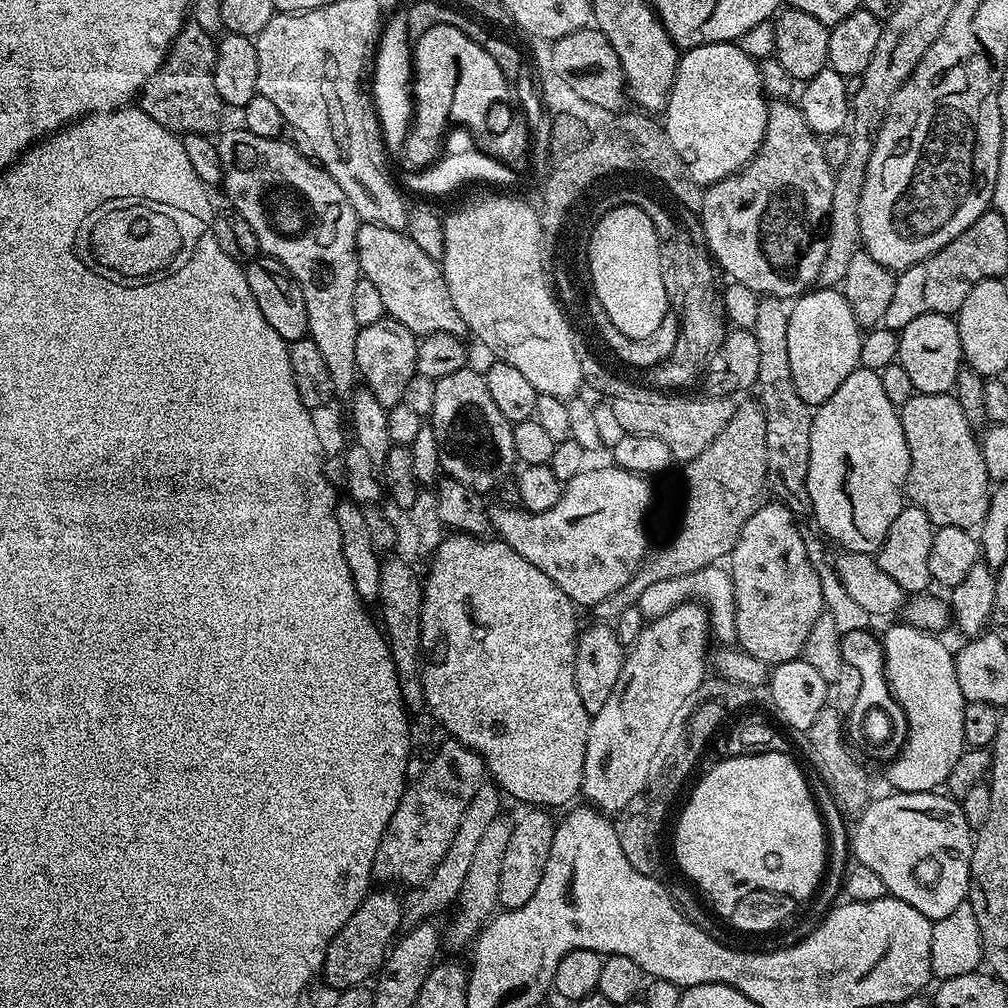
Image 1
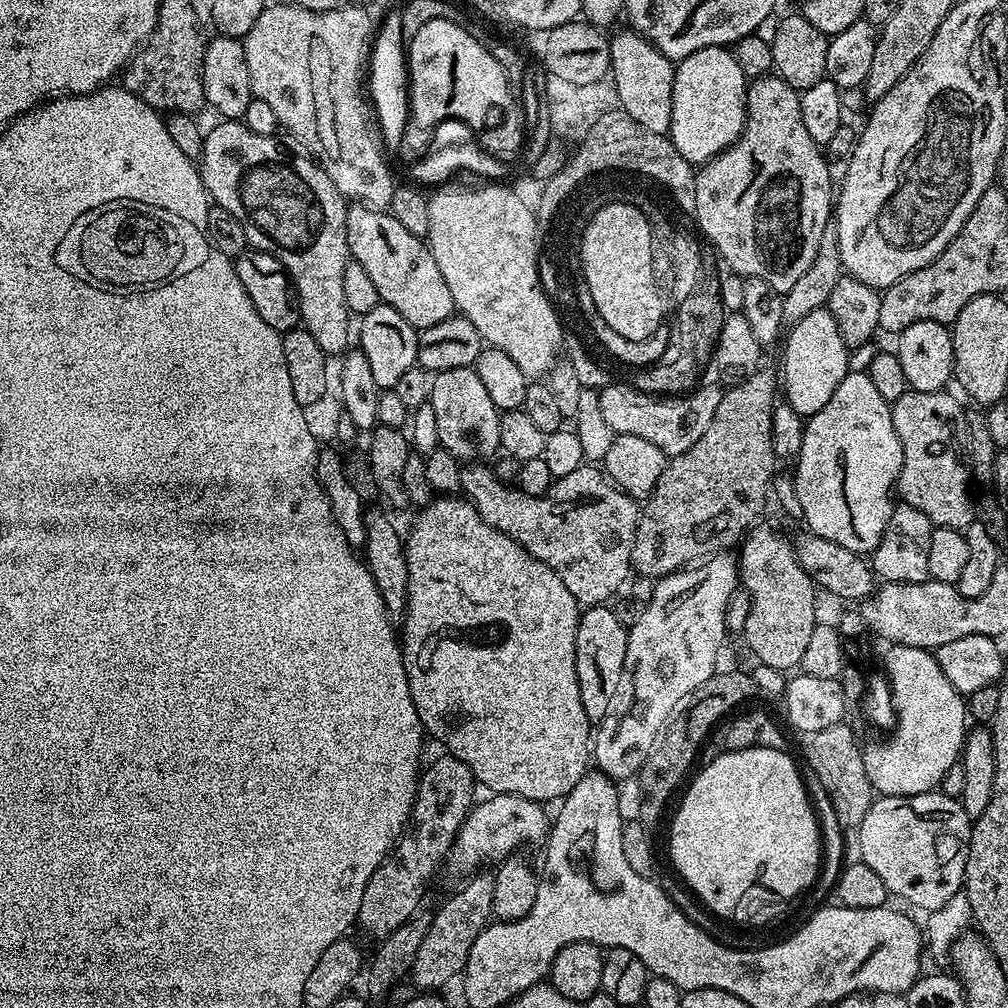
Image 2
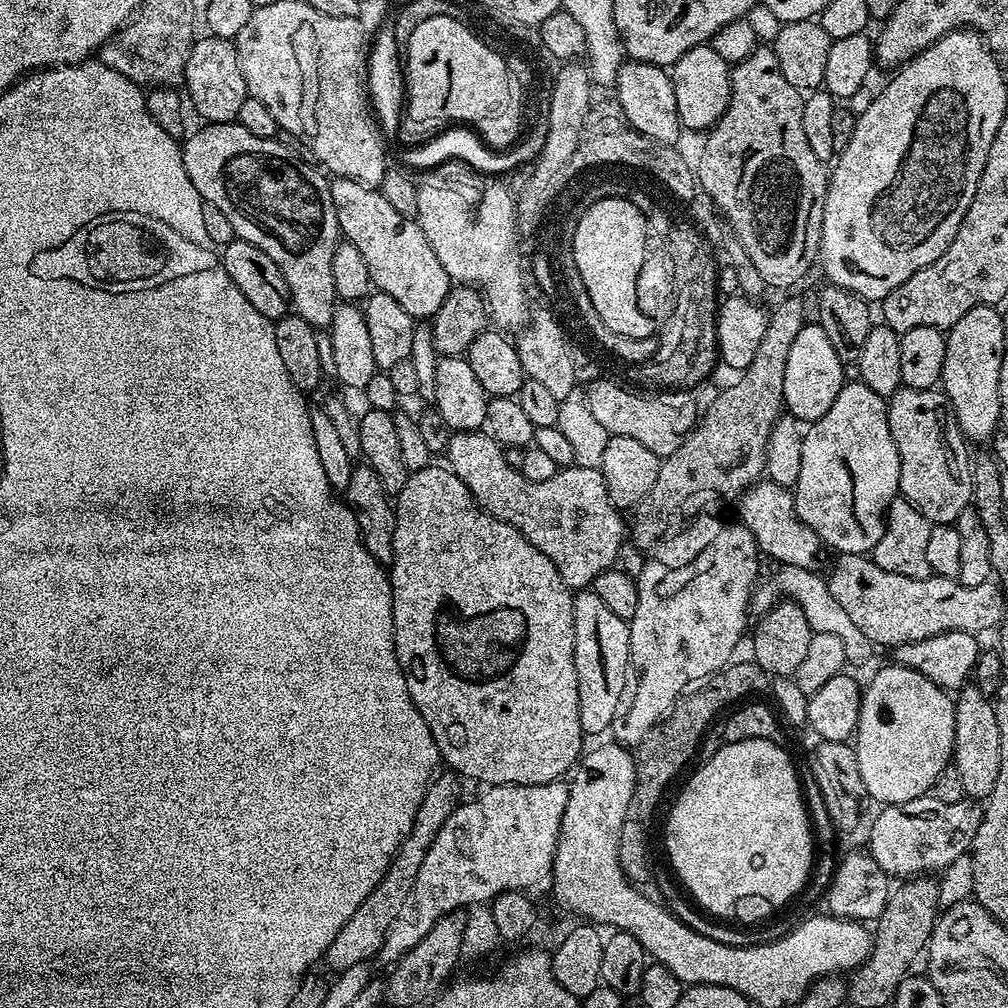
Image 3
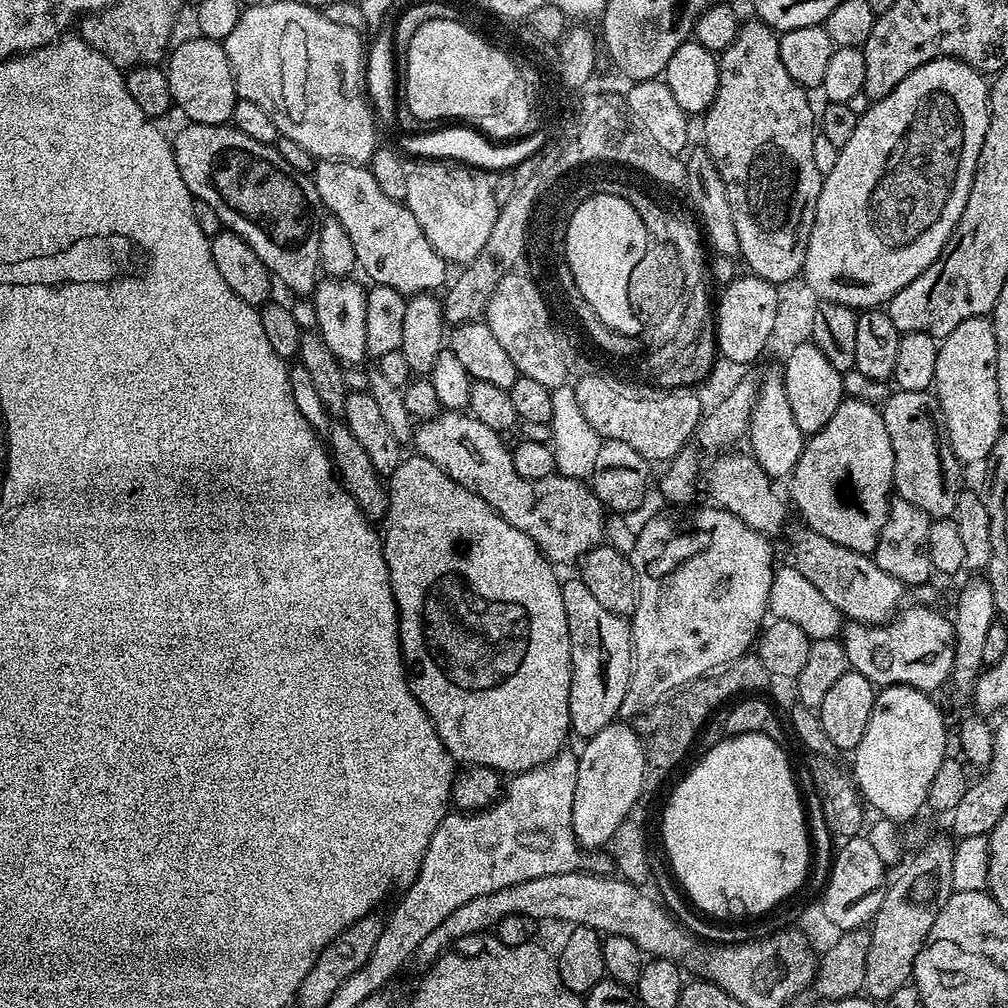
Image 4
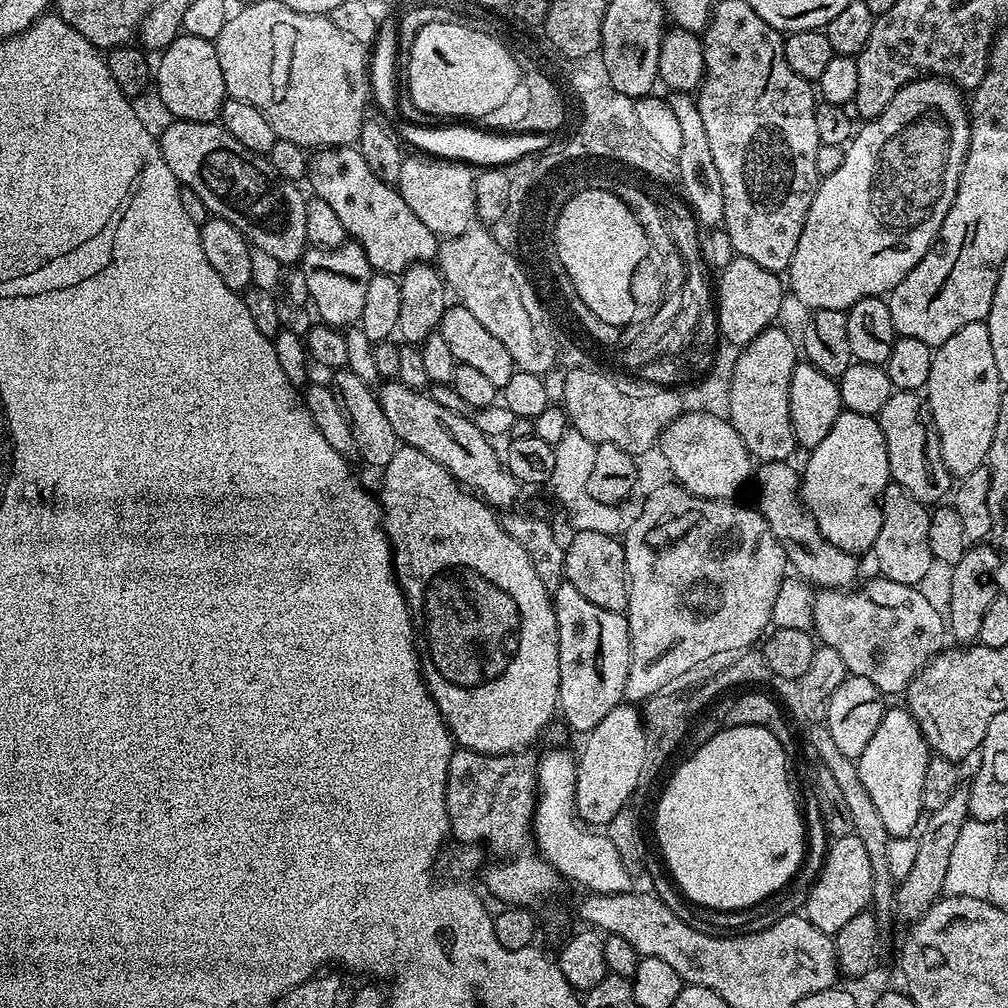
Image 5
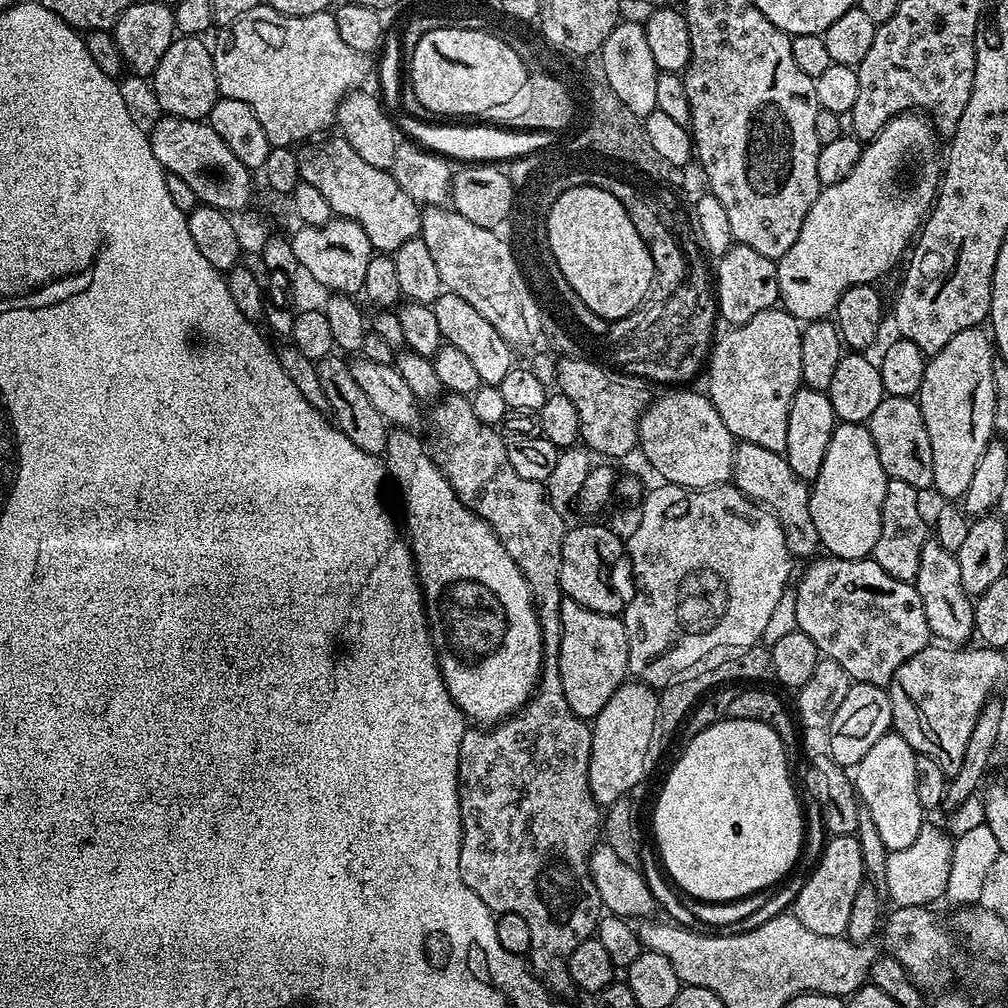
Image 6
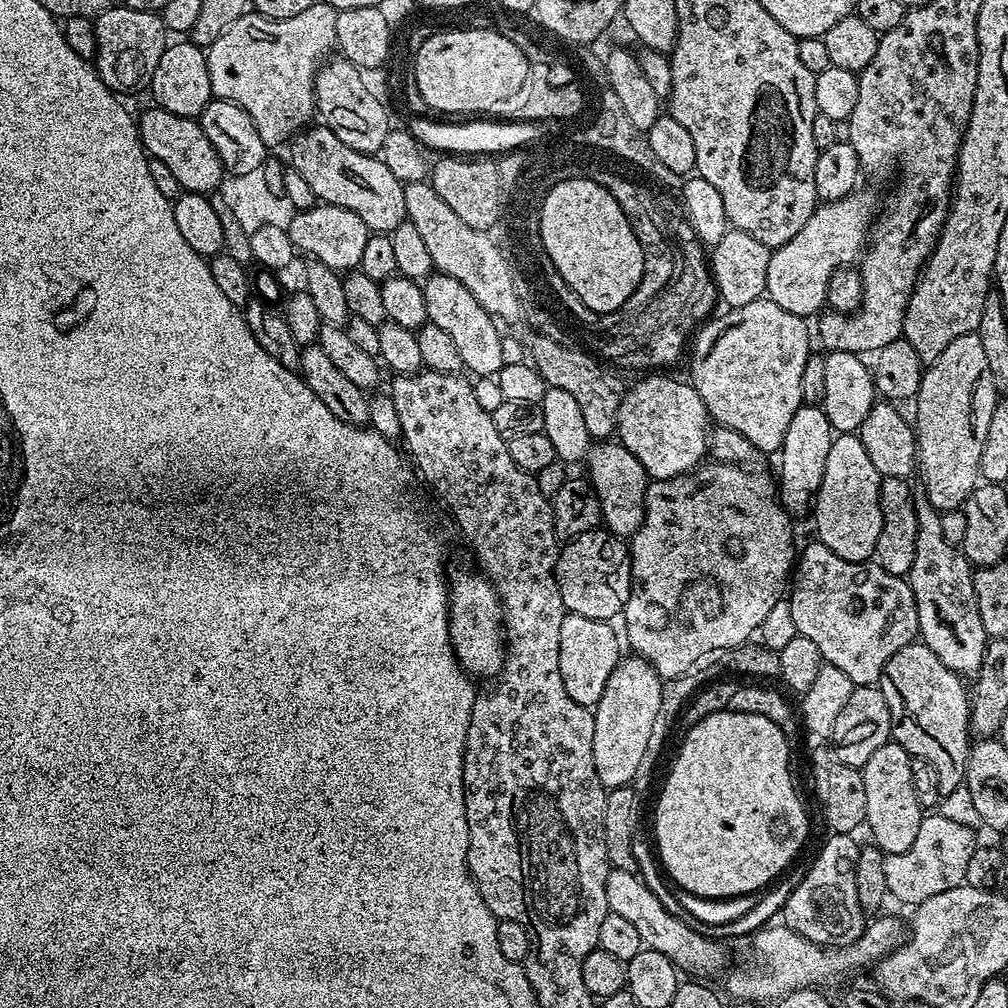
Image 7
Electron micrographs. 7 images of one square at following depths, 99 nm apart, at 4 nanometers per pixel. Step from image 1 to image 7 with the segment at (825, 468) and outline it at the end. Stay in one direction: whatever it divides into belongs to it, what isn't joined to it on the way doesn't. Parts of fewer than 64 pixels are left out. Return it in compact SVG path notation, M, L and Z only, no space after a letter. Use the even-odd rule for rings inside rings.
M840 434L833 439L830 454L826 454L826 474L822 474L822 486L816 492L814 516L816 512L819 543L834 550L838 558L863 564L875 557L878 534L882 530L881 479L859 435Z

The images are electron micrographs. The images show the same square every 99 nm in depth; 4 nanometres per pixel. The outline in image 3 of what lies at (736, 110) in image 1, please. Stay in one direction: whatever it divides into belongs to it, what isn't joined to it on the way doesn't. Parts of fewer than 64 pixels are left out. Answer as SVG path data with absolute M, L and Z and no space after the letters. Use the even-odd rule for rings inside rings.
M711 43L699 44L694 46L694 50L686 50L686 54L682 54L682 58L678 58L678 62L672 65L670 75L681 125L685 129L707 130L717 124L728 109L732 89L730 66L719 56L718 50L714 50Z

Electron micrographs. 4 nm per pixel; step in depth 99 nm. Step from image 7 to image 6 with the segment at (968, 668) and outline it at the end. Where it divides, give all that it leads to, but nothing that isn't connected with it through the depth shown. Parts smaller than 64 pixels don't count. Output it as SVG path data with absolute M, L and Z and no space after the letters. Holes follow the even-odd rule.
M934 538L928 539L926 545L922 548L921 561L919 562L918 574L915 581L916 589L923 600L923 608L926 610L926 618L929 631L943 640L943 643L960 646L967 643L969 637L972 638L975 631L973 622L973 610L975 605L970 599L965 588L962 586L961 570L958 567L955 553L945 550L943 546Z

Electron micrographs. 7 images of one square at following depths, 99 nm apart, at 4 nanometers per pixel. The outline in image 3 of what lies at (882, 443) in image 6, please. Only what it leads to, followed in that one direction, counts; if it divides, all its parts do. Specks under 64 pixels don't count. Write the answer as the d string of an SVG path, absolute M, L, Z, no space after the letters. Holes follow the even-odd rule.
M901 386L892 393L887 405L890 434L900 459L899 495L910 501L932 525L955 525L962 510L973 503L973 492L969 445L956 424L952 403L936 388Z

